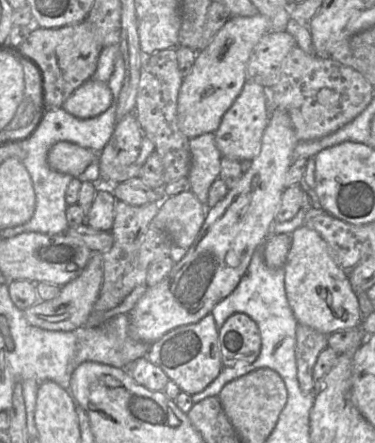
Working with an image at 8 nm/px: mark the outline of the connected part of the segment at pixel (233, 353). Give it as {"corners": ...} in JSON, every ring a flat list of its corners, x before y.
{"corners":[[234,313,218,332,221,362,225,367,244,366,255,361,261,350,257,324,244,313]]}

